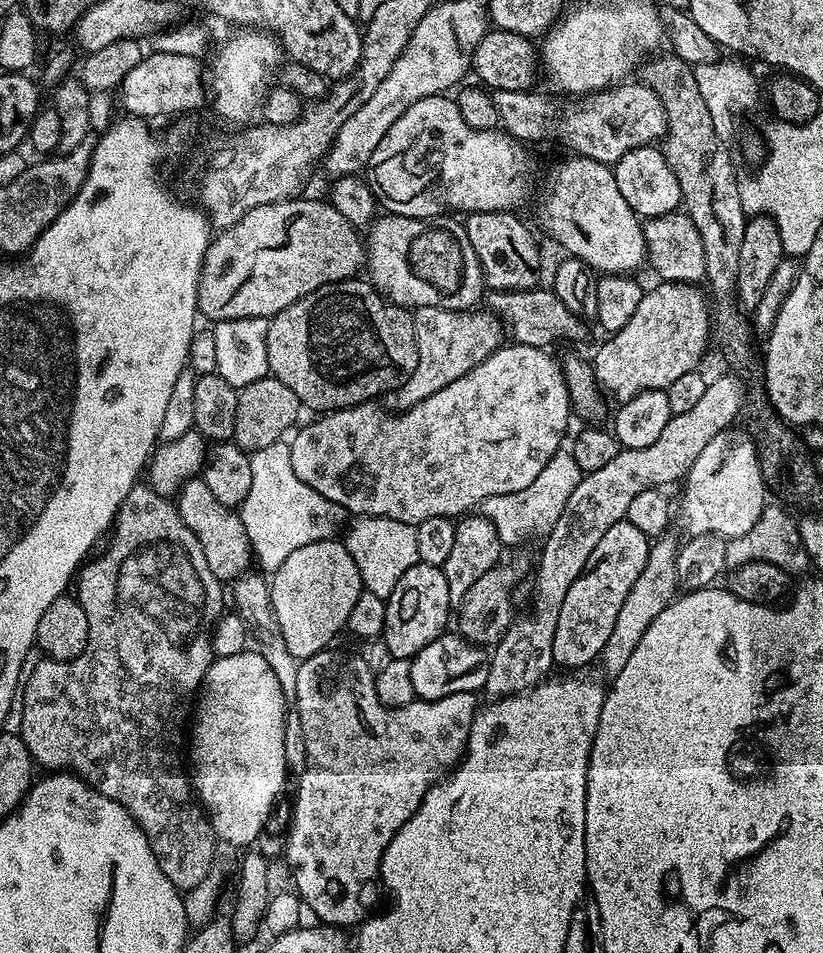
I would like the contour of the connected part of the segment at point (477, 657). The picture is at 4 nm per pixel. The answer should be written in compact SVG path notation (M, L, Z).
M445 634L434 638L418 654L412 657L410 678L414 682L417 697L422 700L437 700L459 692L479 693L488 677L490 656L479 644L472 644L459 634Z

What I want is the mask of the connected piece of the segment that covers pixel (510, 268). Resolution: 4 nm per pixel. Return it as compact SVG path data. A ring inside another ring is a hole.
M482 210L470 212L463 217L466 238L474 246L474 254L482 266L485 285L494 292L517 292L530 290L541 283L540 248L536 236L516 217L512 210Z

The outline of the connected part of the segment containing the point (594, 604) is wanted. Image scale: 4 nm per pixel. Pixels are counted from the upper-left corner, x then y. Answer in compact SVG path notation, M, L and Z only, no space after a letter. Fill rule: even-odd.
M626 518L614 522L614 526L602 534L582 574L578 574L570 590L566 590L558 626L554 626L552 662L557 669L584 670L595 656L597 659L603 653L606 638L610 638L610 630L614 630L614 621L618 619L618 610L622 610L630 586L634 586L638 574L642 574L642 566L646 566L649 547L650 537Z

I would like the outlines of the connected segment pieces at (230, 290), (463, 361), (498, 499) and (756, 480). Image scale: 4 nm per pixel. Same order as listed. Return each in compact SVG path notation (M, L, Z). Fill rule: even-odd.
M289 198L263 204L229 228L217 231L208 242L196 294L196 310L208 322L234 318L271 318L291 303L328 284L351 280L365 267L366 244L358 228L338 214L327 199Z
M422 306L412 312L412 318L417 332L418 364L410 374L409 380L391 393L390 399L400 410L413 408L418 402L430 398L430 394L436 394L438 390L442 390L442 386L450 386L454 378L462 378L462 374L466 374L475 364L498 351L506 340L506 333L500 321L486 310L451 312L438 306Z
M562 448L551 458L550 462L542 468L538 477L530 482L523 490L514 494L491 495L479 506L479 513L487 517L495 529L501 543L505 546L516 546L532 536L545 536L554 528L554 523L561 517L562 510L566 508L566 502L574 489L581 481L583 472L574 461L571 451Z
M740 426L714 434L682 483L683 495L678 506L689 537L717 533L728 540L736 539L754 528L766 505L766 477L760 469L758 444L754 436L752 440L751 434L743 432Z

